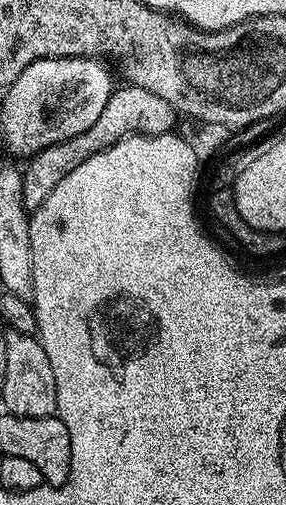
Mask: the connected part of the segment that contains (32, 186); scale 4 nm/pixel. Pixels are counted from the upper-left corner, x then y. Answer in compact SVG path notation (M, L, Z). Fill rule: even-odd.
M128 84L116 87L101 115L94 124L91 124L91 127L87 128L86 132L69 137L65 141L60 141L59 144L49 145L26 161L28 164L22 169L21 176L25 209L29 212L37 210L55 188L55 184L59 184L67 172L77 168L83 160L89 159L95 152L113 146L118 140L129 137L130 134L170 133L176 127L175 120L177 120L177 113L174 107L167 104L165 100L159 100L159 96L155 96L153 92Z

